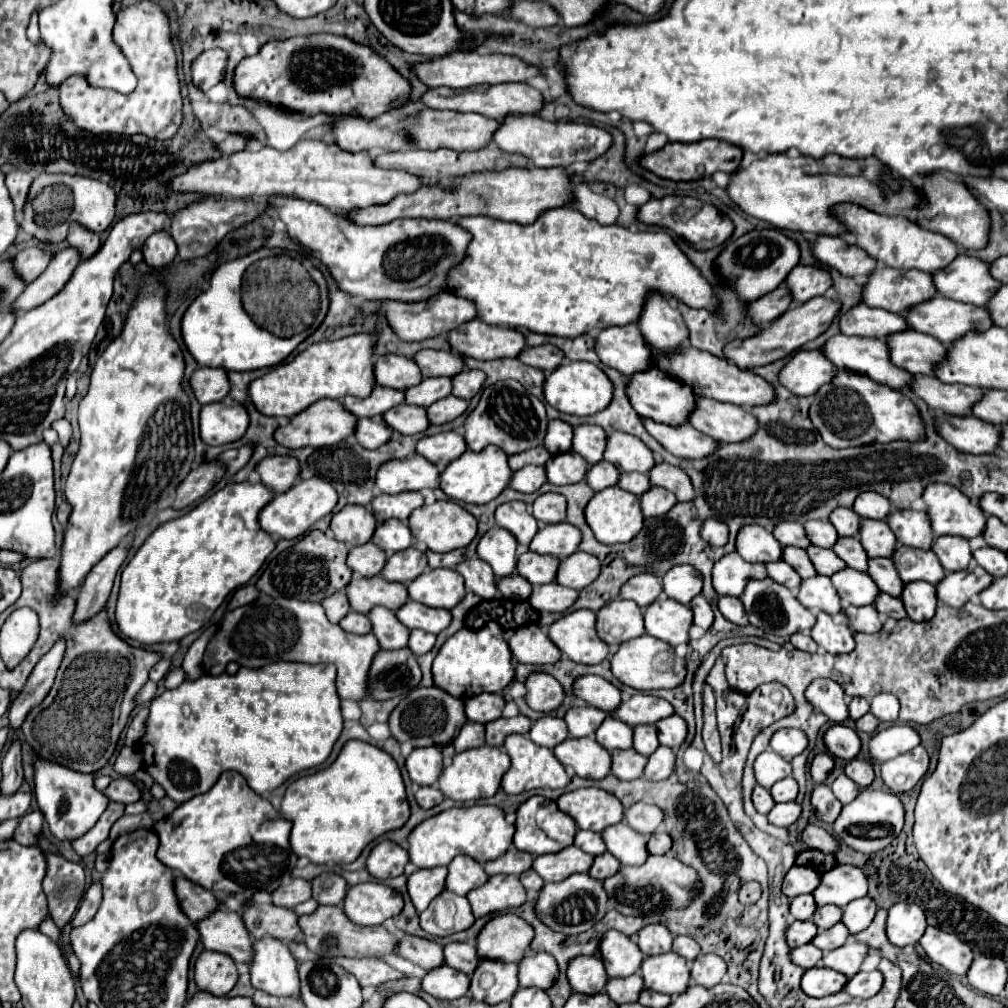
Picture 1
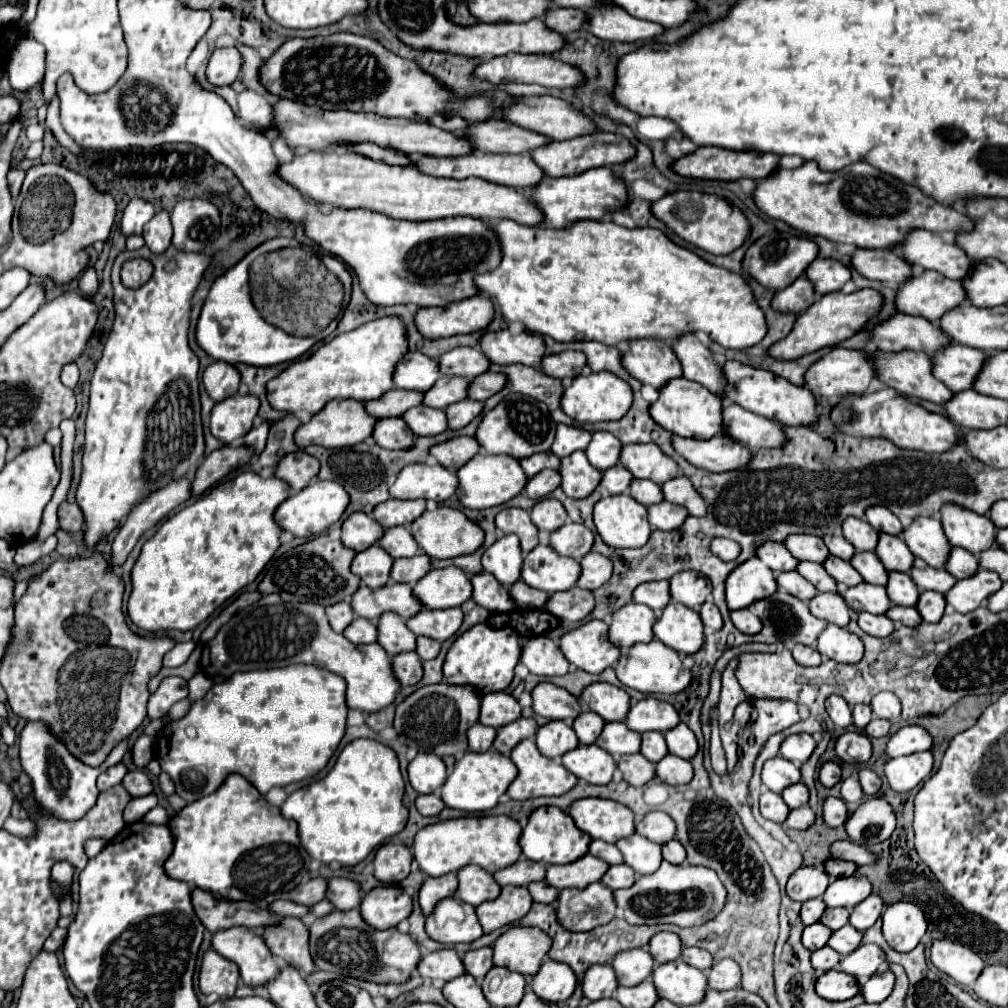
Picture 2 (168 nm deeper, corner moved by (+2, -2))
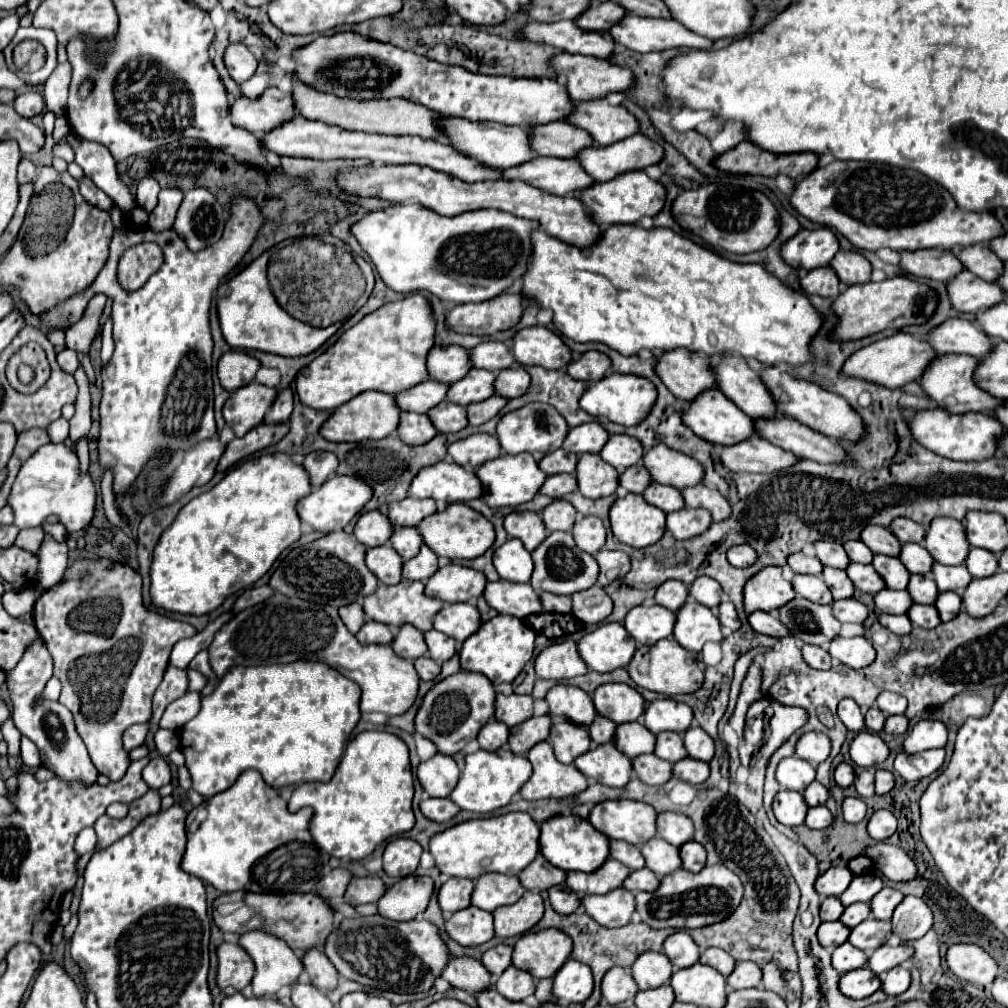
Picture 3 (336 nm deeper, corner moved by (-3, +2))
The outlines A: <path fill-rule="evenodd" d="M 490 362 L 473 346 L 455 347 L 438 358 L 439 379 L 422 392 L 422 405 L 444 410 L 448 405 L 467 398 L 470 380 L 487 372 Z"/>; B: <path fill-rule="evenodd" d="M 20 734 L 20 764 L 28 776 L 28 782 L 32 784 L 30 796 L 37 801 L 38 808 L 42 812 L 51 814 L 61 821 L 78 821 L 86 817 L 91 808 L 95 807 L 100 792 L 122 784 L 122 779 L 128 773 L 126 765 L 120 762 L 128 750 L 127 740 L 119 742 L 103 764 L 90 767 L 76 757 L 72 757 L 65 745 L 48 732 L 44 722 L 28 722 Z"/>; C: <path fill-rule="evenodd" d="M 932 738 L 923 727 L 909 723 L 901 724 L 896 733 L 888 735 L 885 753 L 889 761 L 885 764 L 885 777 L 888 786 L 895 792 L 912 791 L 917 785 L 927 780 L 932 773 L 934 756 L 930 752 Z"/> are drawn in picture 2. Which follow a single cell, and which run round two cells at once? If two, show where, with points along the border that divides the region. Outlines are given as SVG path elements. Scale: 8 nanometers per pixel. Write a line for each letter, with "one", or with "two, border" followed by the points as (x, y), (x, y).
A: two, border (440, 376), (458, 375), (464, 376), (469, 380)
B: two, border (119, 762), (113, 764), (96, 779), (96, 787), (100, 791)
C: two, border (929, 750), (921, 750), (889, 758)

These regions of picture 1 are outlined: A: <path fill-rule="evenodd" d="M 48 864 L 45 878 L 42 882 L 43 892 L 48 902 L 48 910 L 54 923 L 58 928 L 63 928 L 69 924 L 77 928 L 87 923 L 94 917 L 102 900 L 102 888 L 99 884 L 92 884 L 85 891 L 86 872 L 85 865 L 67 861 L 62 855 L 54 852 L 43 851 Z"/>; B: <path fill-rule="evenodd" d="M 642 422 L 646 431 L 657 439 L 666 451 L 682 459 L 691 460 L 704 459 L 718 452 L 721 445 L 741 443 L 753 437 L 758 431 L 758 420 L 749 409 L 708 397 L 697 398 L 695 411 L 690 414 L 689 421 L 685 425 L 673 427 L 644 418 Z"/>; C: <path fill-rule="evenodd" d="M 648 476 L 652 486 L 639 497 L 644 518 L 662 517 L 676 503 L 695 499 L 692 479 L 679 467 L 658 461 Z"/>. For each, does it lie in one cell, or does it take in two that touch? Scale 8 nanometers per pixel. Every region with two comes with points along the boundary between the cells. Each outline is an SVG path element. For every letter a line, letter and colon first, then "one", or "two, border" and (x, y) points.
A: two, border (86, 891), (81, 897), (80, 903), (69, 923)
B: two, border (687, 422), (704, 432), (721, 444)
C: two, border (652, 486), (663, 486), (670, 490), (678, 501)

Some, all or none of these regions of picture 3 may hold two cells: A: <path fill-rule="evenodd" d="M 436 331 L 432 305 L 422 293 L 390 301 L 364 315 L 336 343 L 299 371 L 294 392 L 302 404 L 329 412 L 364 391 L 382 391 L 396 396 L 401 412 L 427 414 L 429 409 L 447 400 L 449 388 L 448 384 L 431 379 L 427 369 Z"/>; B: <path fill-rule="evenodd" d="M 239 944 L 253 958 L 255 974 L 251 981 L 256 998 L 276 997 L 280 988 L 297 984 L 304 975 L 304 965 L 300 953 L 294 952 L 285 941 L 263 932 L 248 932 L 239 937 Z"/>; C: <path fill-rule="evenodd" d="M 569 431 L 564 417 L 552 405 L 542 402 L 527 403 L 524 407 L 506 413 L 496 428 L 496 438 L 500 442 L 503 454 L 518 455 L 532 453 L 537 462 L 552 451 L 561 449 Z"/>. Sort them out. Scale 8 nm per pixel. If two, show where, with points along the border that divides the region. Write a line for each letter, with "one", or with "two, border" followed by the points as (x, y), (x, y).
A: two, border (430, 378), (420, 381), (414, 386), (398, 392), (396, 395)
B: one
C: one

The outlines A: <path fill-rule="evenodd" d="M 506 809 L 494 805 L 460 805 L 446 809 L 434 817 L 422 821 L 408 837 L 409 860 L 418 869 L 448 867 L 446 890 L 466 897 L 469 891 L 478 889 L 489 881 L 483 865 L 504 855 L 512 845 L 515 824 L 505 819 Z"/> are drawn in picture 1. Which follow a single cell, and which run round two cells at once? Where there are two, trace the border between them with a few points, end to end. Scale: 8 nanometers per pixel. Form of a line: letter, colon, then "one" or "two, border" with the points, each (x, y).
A: two, border (482, 865), (469, 854), (458, 854), (448, 866)

